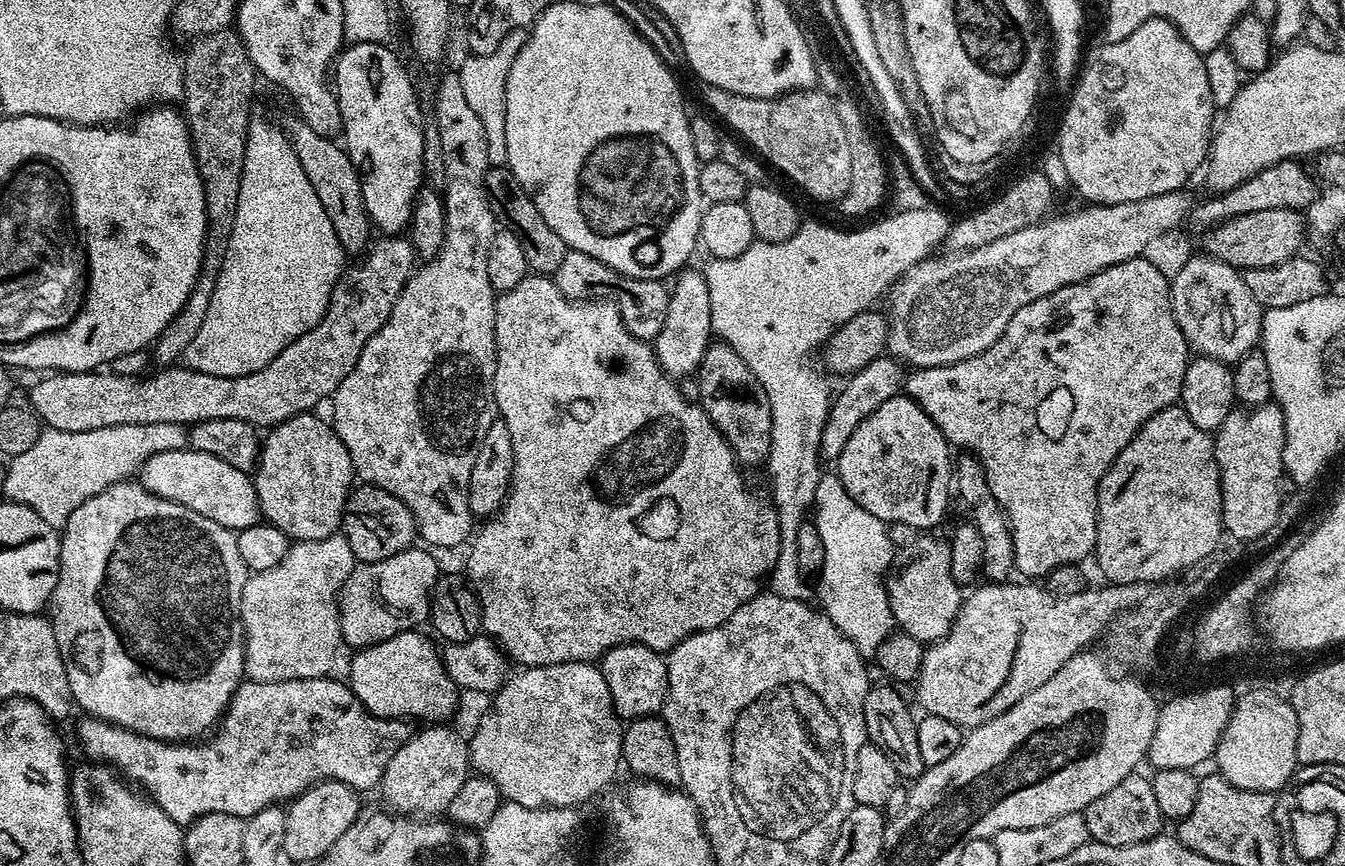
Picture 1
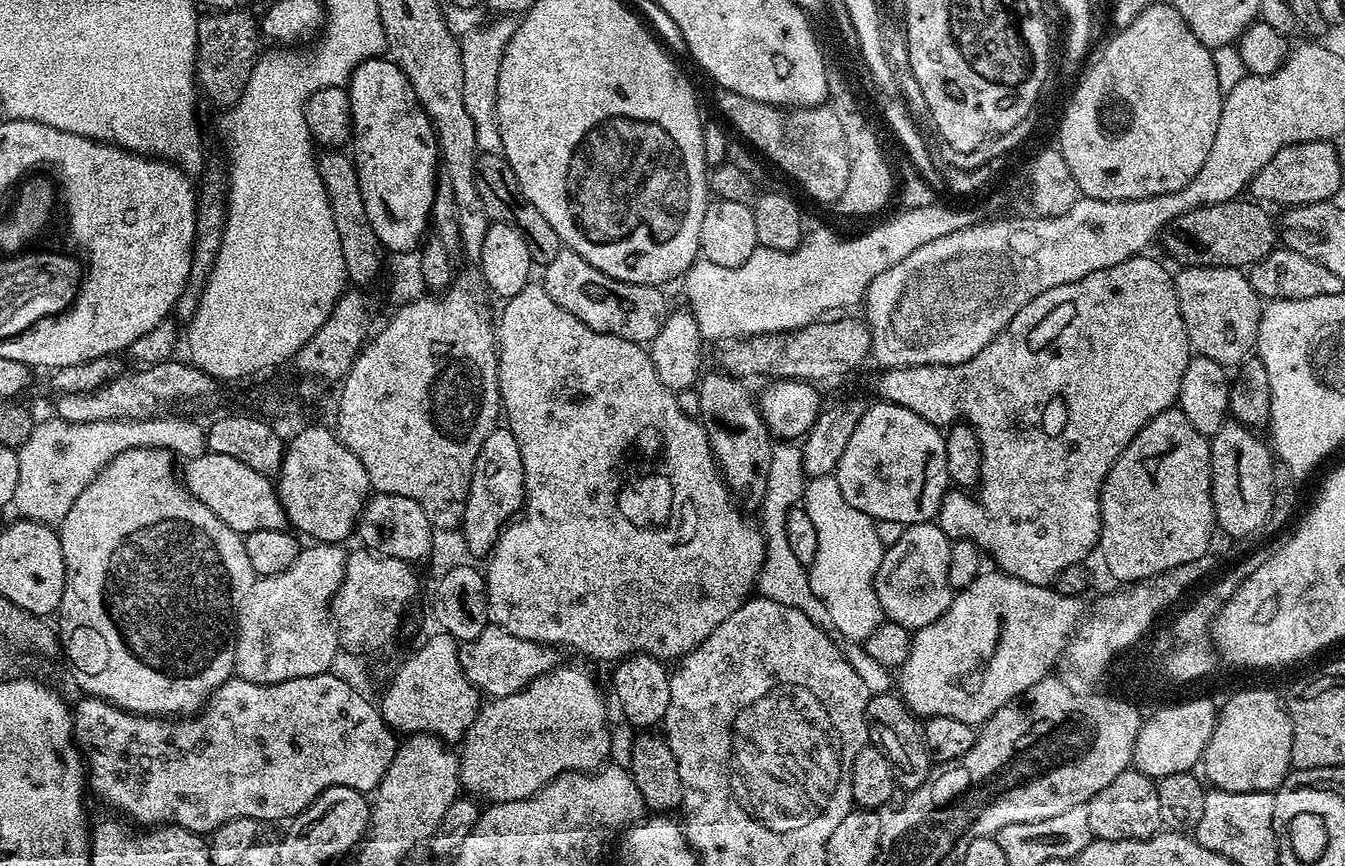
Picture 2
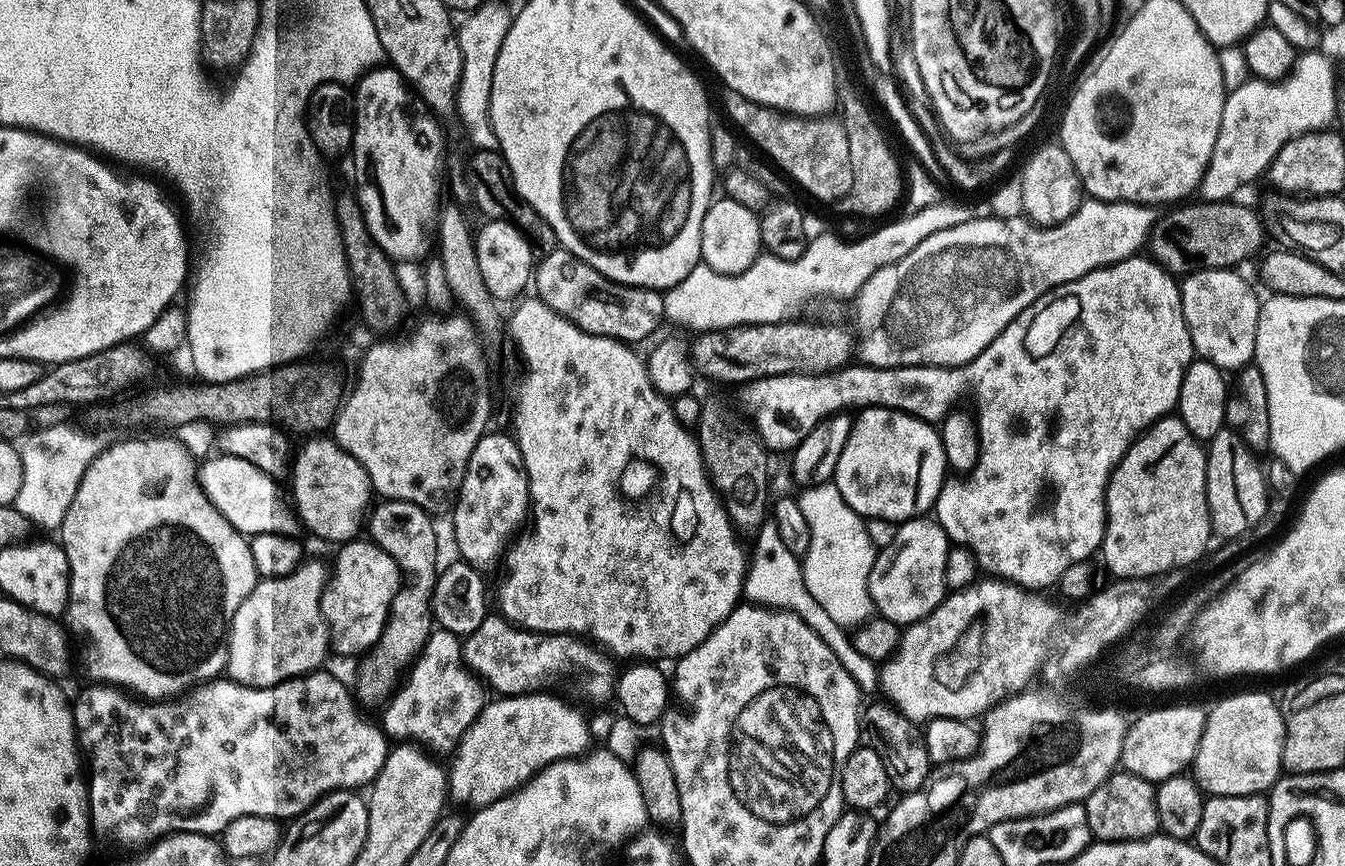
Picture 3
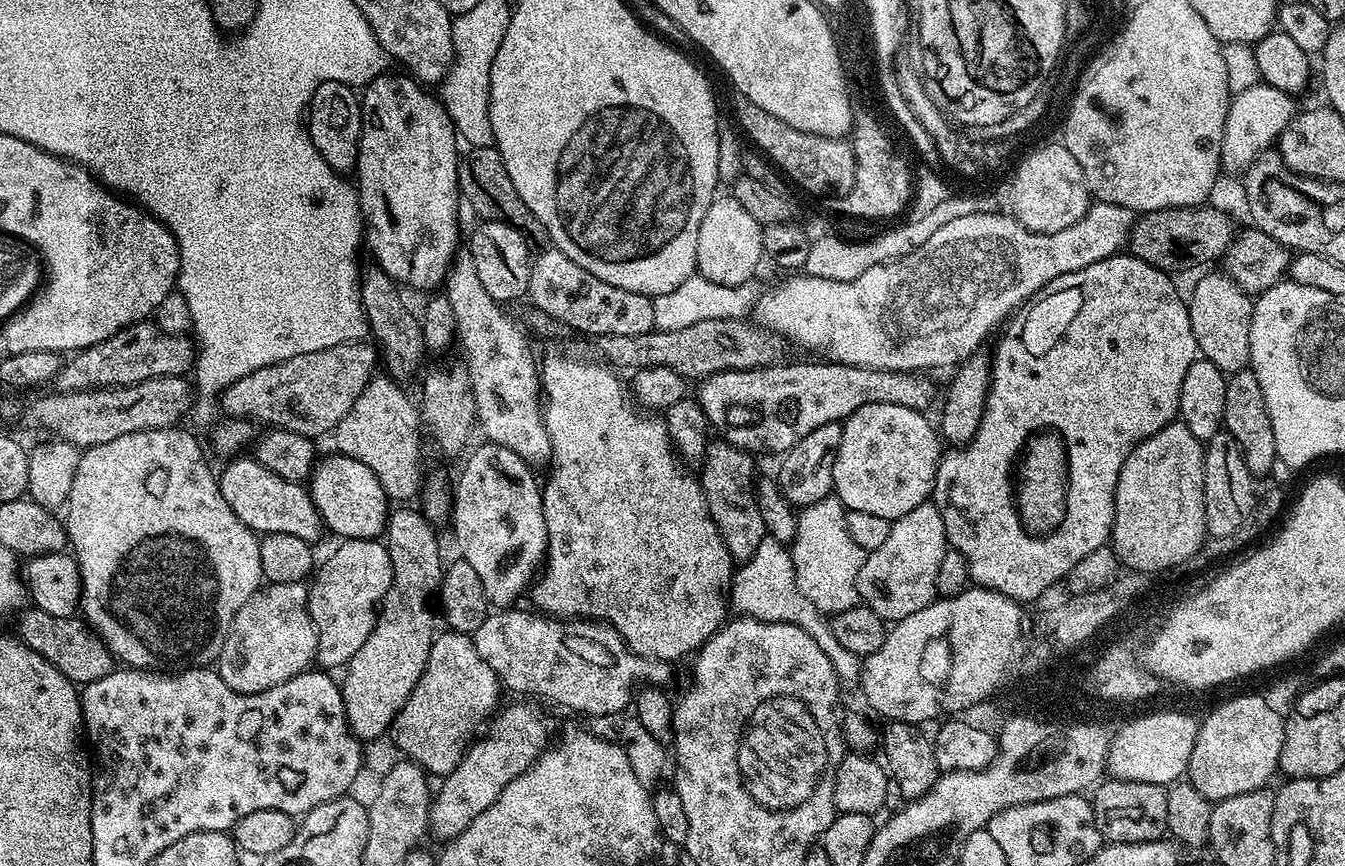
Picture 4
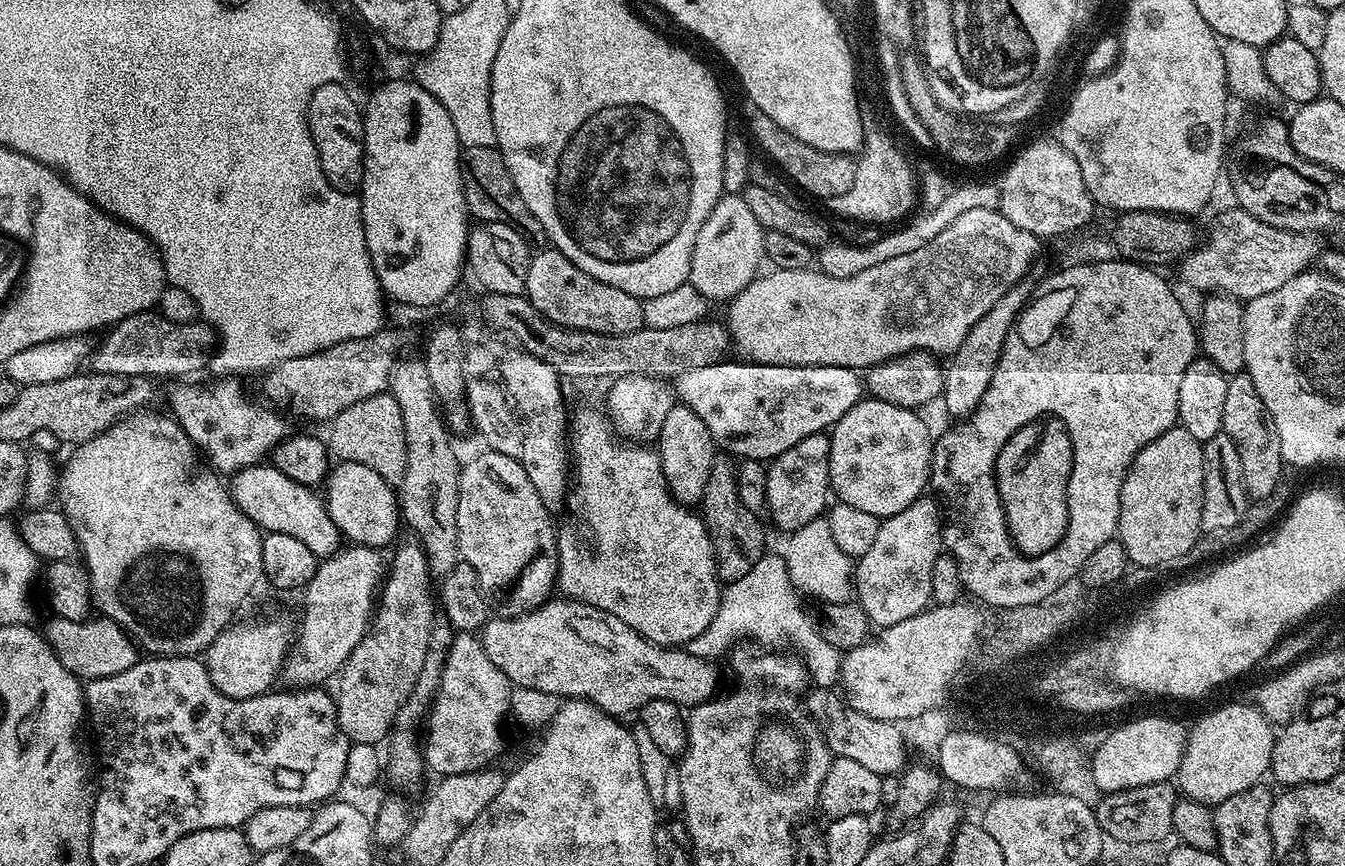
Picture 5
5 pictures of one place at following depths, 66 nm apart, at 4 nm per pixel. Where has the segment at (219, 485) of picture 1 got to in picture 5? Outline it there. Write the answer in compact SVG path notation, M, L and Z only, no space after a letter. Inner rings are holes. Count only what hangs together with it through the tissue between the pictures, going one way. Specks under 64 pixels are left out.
M258 463L254 467L243 468L233 475L230 491L236 505L243 510L257 527L267 533L280 533L294 536L306 544L317 556L331 556L339 549L342 537L334 520L330 518L327 504L315 490L295 482L282 474L271 464Z

